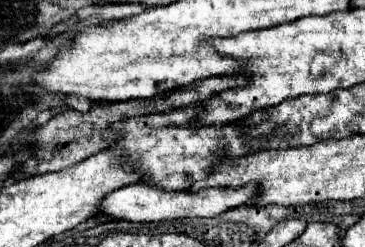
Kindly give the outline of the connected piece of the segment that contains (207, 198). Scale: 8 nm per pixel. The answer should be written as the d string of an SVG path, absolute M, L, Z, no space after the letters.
M130 184L126 188L118 188L98 204L98 212L116 218L116 220L128 220L128 222L162 222L162 220L176 220L176 218L188 218L188 216L218 216L230 208L242 206L250 196L254 194L252 186L244 188L204 188L198 192L164 192L154 186L146 184Z

